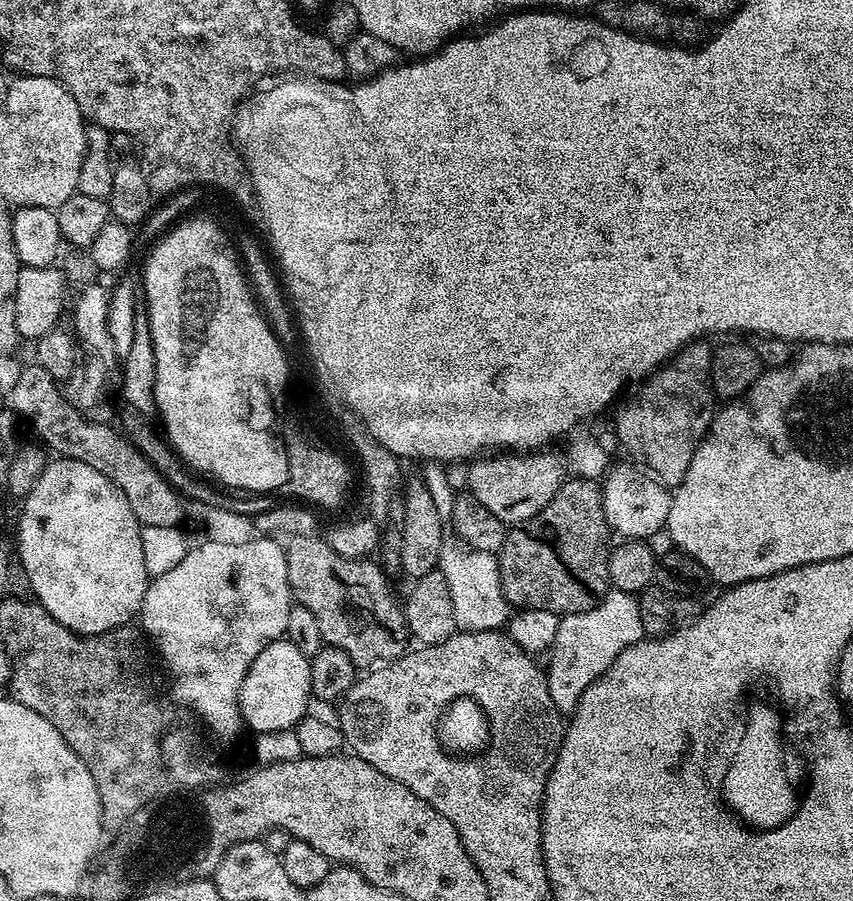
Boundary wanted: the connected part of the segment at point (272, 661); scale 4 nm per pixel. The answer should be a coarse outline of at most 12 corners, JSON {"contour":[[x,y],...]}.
{"contour":[[287,638],[267,644],[240,687],[253,733],[309,715],[310,660]]}

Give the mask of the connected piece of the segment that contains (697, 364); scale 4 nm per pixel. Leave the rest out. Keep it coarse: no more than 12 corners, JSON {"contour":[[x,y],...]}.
{"contour":[[684,345],[615,409],[619,447],[665,486],[712,424],[713,345]]}

